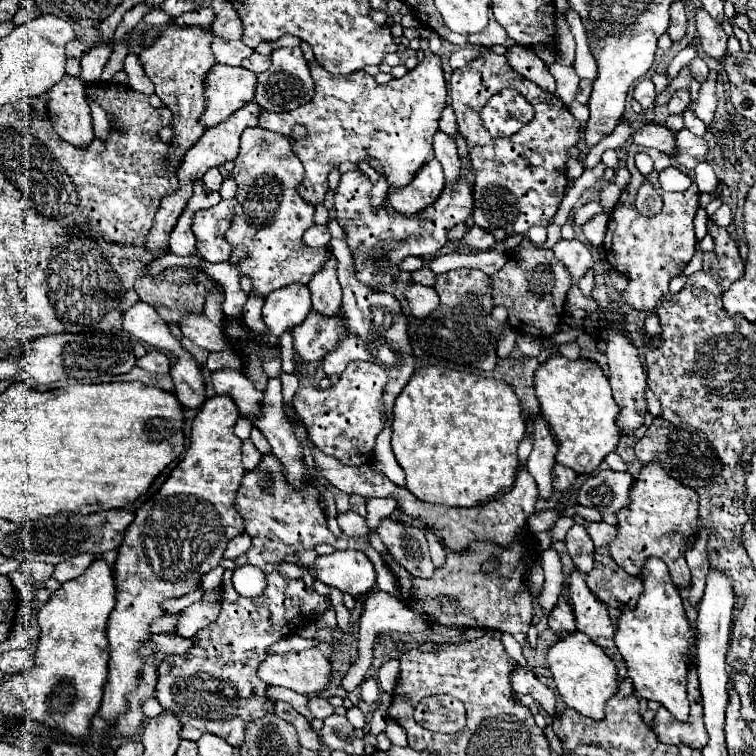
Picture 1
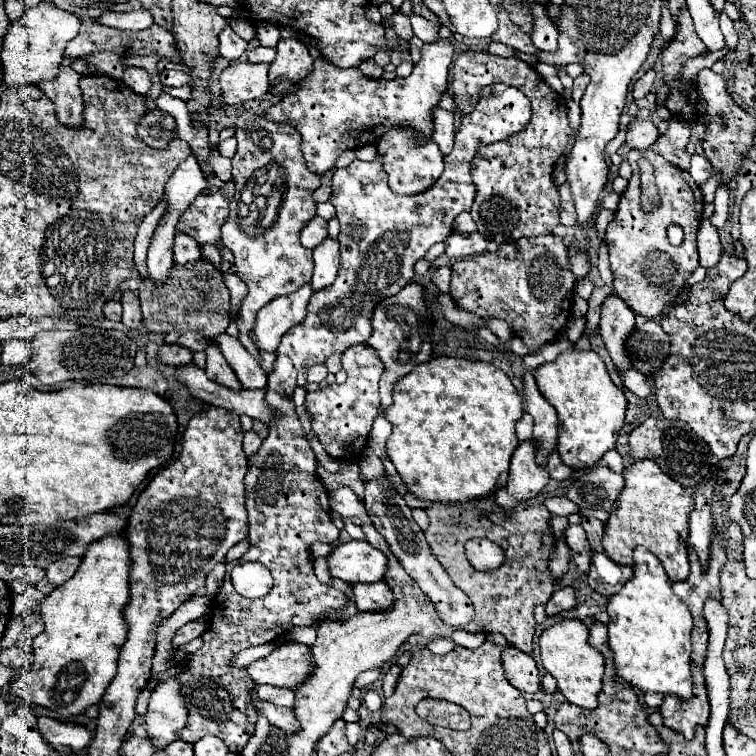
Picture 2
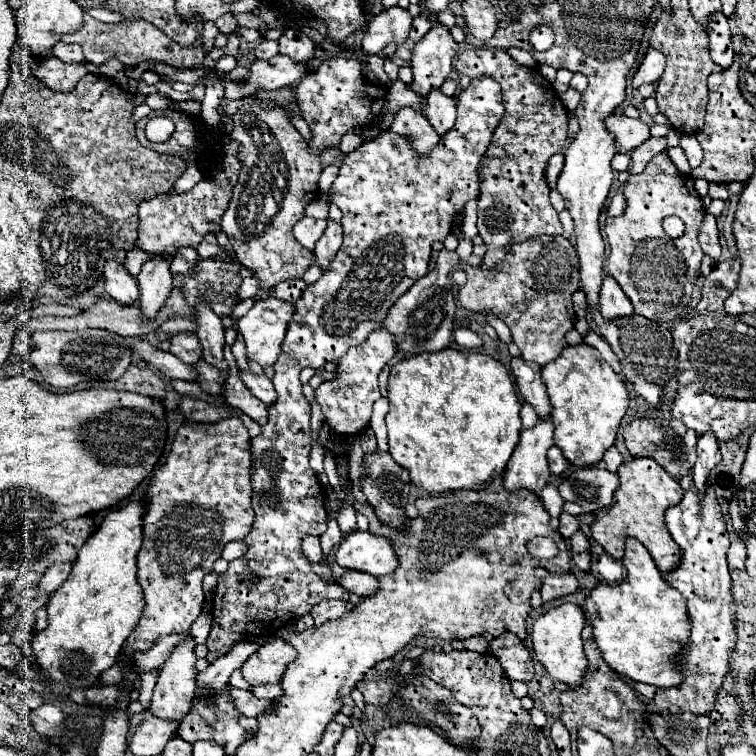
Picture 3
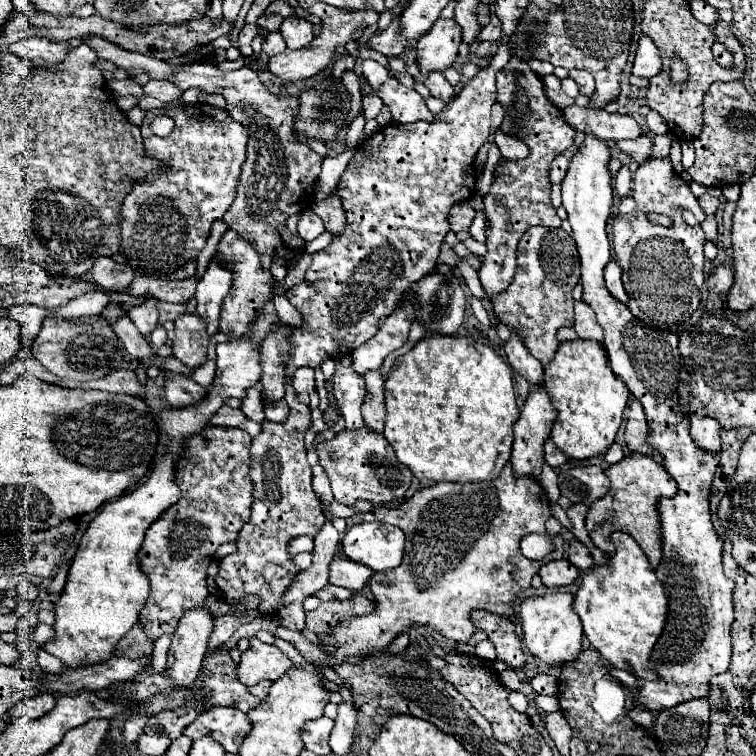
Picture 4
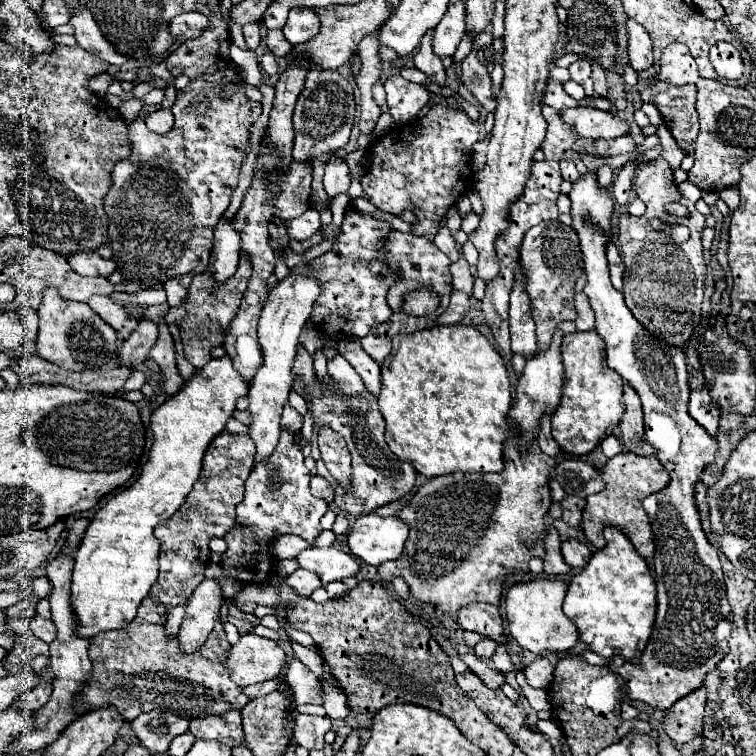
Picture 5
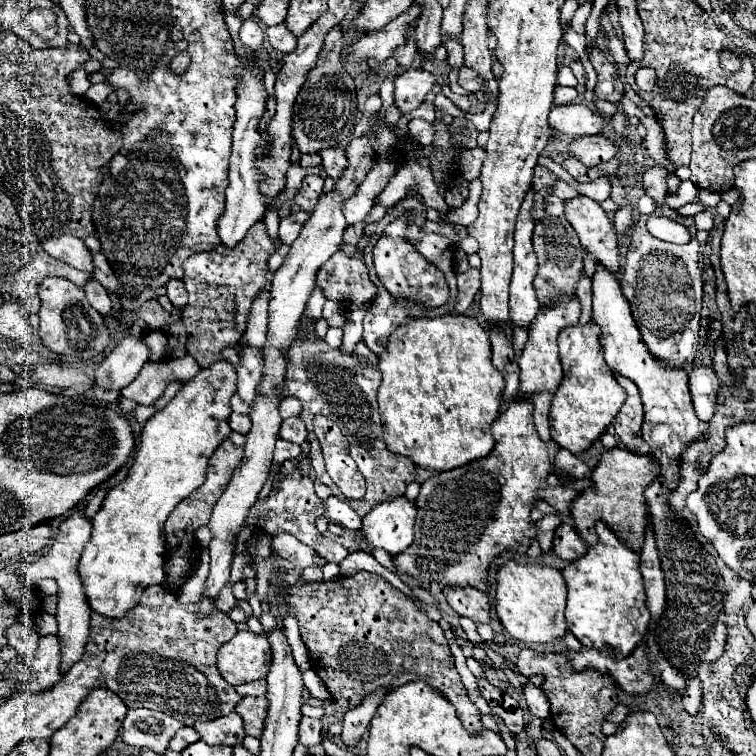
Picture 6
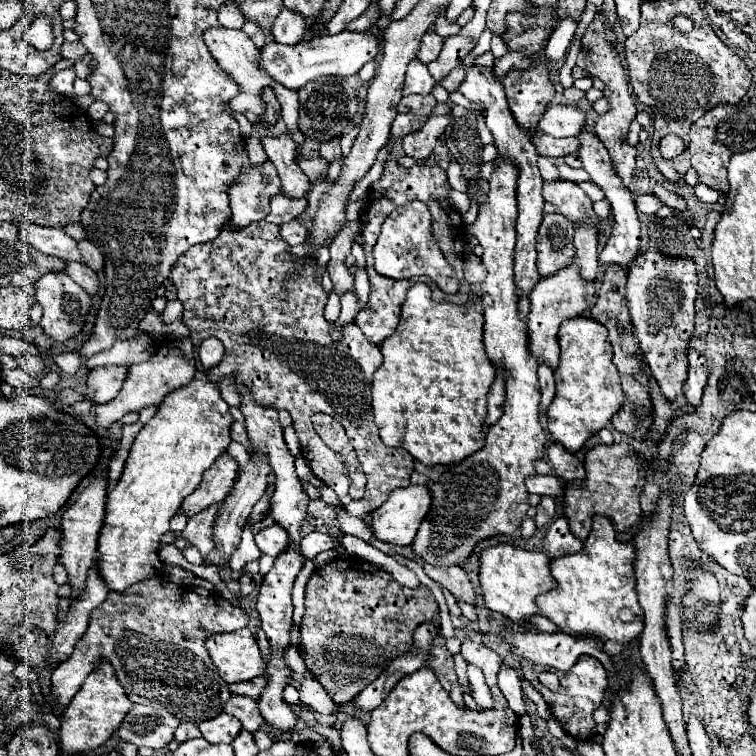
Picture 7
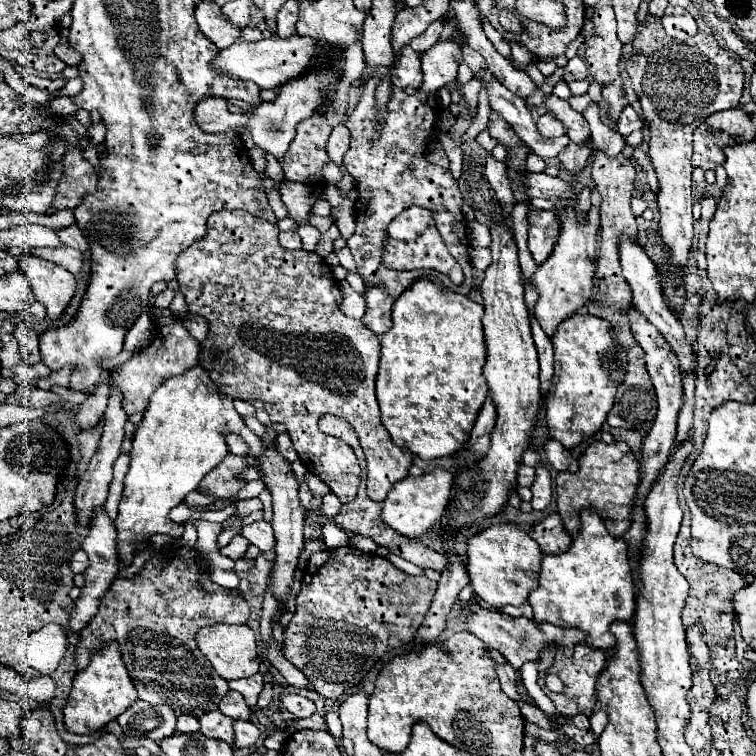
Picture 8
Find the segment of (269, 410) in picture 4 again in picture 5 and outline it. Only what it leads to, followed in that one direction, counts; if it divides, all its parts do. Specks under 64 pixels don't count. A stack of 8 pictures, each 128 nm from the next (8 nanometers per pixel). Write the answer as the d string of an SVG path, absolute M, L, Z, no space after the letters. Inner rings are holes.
M286 404L282 412L282 428L288 428L290 432L300 432L302 428L302 416L290 404Z

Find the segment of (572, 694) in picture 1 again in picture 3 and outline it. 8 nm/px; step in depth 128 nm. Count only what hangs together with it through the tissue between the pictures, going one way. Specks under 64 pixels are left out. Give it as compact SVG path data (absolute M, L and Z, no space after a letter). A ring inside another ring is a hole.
M568 602L546 612L532 626L532 650L536 658L542 662L542 666L554 680L566 684L568 688L580 688L584 674L588 670L588 660L582 650L584 626L586 626L586 618L584 618L582 608L578 608L576 604L568 604Z

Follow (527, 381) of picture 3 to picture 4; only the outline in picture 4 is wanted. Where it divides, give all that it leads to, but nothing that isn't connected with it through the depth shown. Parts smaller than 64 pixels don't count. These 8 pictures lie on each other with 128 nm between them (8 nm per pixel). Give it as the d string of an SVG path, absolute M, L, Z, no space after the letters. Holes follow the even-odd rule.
M512 334L510 342L504 344L504 352L508 356L508 364L516 374L524 376L532 386L542 384L542 376L544 376L542 364L534 356L530 356L530 352L516 334Z

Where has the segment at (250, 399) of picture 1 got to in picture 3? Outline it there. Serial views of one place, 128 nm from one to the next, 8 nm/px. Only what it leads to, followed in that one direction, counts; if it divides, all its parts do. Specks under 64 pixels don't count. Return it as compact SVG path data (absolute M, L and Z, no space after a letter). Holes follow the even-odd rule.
M206 302L196 306L196 322L198 322L198 340L202 344L202 358L220 370L220 374L228 376L228 364L224 360L222 348L224 348L224 326L222 320L208 308Z

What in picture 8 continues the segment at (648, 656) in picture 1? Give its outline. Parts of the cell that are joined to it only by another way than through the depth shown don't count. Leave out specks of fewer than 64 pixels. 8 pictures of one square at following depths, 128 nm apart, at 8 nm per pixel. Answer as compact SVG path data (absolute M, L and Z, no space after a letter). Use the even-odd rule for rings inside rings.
M584 509L580 512L581 529L572 542L572 548L560 556L548 554L542 558L540 586L530 592L528 604L534 610L536 622L550 622L554 626L572 626L588 636L602 636L608 632L612 622L632 622L636 612L636 596L634 596L634 574L628 558L628 544L624 538L614 538L608 534L604 520L594 511Z

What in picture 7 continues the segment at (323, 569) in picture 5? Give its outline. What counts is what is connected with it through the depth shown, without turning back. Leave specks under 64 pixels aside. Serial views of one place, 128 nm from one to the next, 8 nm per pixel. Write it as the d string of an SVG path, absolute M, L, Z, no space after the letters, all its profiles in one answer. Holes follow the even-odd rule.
M278 524L264 528L260 534L256 534L256 546L260 548L262 554L276 558L278 552L282 552L282 548L286 548L286 544L290 544L290 538L286 536L286 532L282 532L282 526L278 526Z

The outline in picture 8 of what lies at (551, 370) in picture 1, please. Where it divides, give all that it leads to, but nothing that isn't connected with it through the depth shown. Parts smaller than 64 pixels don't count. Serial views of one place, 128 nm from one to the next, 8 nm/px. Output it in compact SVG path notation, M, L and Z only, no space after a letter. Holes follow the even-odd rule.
M574 314L566 318L558 326L556 334L552 336L552 344L554 344L556 368L554 368L554 378L552 378L554 388L546 398L546 426L548 426L550 438L558 440L564 448L570 450L578 446L582 440L596 434L606 422L606 416L614 404L616 388L624 380L624 374L626 374L626 350L614 340L610 322L592 314Z

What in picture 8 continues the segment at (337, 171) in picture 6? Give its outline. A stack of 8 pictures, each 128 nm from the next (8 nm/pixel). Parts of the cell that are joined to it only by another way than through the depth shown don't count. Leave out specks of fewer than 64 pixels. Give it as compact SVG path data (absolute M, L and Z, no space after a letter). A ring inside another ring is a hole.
M338 124L332 132L330 132L330 138L328 138L328 144L326 144L326 152L328 156L340 164L346 150L348 150L348 144L350 144L350 132L344 124Z

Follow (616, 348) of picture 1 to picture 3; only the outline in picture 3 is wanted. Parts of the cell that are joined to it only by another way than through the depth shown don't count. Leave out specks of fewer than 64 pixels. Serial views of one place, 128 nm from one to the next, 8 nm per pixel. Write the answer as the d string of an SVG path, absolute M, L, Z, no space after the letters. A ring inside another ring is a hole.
M612 276L604 278L602 290L600 290L600 312L604 320L616 320L616 318L634 314L634 308L628 296L620 290L620 286L614 282Z

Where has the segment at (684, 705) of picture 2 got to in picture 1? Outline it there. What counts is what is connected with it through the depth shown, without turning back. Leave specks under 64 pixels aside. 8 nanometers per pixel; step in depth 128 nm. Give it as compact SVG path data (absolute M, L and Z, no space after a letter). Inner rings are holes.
M692 668L688 674L688 686L690 686L690 718L688 722L678 722L666 708L660 708L652 730L664 744L686 744L690 748L704 748L706 746L706 728L702 722L702 698L698 688L698 676Z

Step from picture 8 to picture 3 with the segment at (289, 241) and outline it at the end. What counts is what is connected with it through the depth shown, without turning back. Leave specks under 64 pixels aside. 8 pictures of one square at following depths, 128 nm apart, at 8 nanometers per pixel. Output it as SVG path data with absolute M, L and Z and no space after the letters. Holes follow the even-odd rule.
M302 218L300 222L296 222L296 226L294 226L294 236L296 236L296 240L302 244L302 246L306 246L306 248L310 248L310 250L314 250L314 244L318 242L318 238L324 234L324 230L326 230L326 220L316 220L316 218Z

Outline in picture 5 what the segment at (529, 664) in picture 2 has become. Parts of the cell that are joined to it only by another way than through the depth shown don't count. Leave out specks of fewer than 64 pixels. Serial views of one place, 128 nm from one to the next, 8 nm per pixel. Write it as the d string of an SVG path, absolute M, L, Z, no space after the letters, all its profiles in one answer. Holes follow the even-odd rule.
M468 604L458 612L458 624L464 630L478 632L480 636L488 636L498 644L506 644L504 624L498 606L492 604Z

